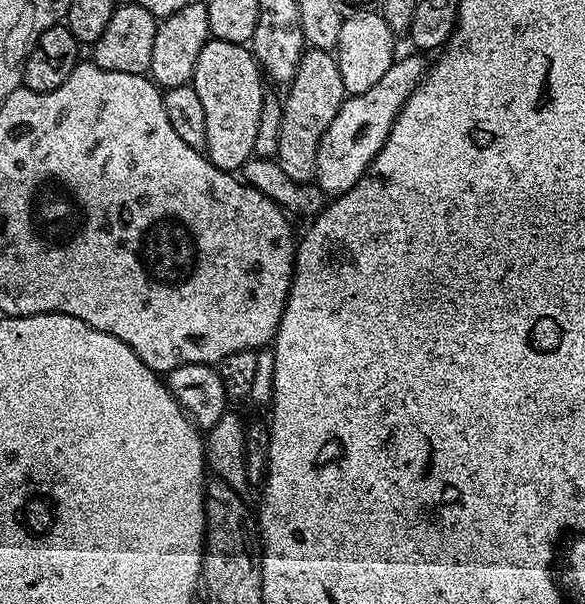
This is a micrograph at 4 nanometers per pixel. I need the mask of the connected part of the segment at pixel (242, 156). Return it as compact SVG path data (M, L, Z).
M210 39L201 49L189 84L197 91L197 99L201 99L201 108L205 111L205 156L217 168L239 171L253 157L265 92L263 81L259 62L247 45Z

